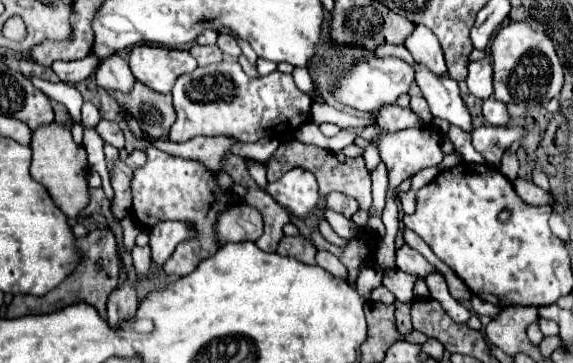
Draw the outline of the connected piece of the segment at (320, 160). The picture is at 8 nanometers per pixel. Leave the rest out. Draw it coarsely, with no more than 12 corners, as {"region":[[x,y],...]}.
{"region":[[286,140],[264,162],[268,182],[312,172],[320,196],[342,192],[368,212],[372,182],[362,156]]}

